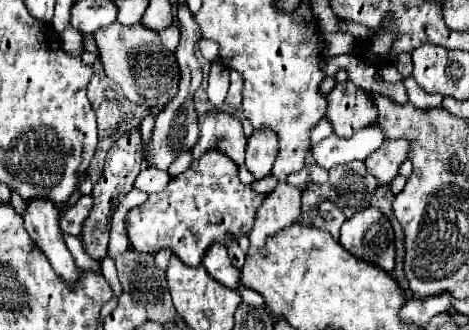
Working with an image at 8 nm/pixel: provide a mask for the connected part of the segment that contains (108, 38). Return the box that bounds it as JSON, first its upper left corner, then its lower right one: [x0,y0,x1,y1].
[94,21,180,109]

